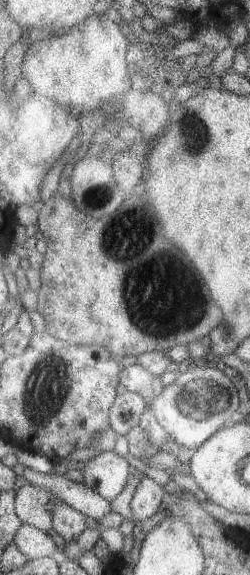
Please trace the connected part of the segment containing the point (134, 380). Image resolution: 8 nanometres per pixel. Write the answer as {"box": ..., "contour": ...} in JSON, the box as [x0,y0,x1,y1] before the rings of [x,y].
{"box":[120,363,165,400],"contour":[[[136,363],[122,369],[120,386],[127,391],[141,394],[148,400],[159,394],[160,387],[164,387],[165,384],[163,384],[160,376],[152,374],[152,371]]]}

